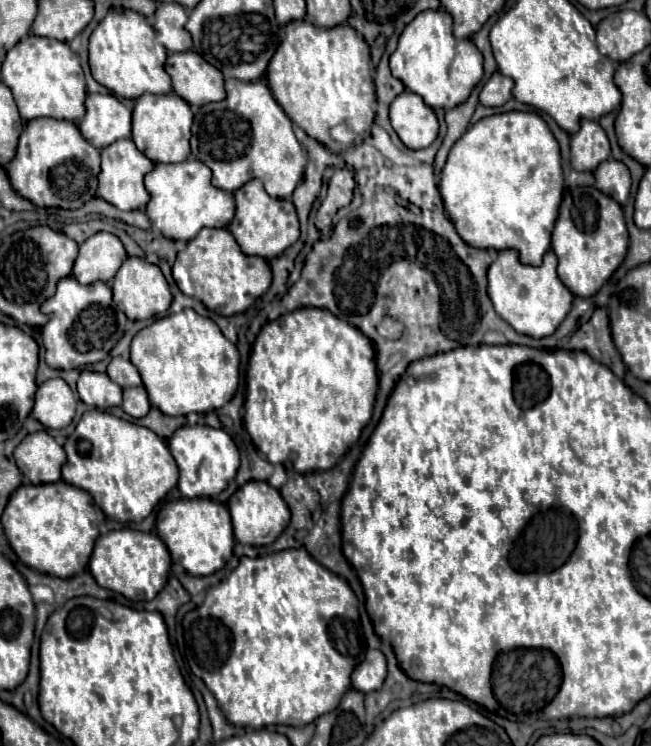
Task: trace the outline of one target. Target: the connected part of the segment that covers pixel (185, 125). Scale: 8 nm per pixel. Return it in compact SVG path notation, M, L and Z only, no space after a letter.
M145 93L135 101L133 109L133 141L137 149L153 163L181 163L189 159L189 139L191 139L193 111L175 93L151 95Z

